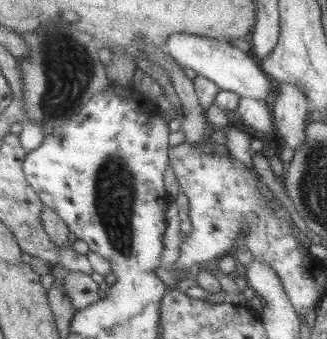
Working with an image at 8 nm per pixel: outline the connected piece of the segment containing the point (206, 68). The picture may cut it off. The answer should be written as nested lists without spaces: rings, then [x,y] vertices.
[[[173,34],[171,38],[167,38],[164,48],[181,67],[191,68],[197,75],[208,78],[219,88],[270,104],[276,82],[264,73],[256,56],[246,54],[230,43],[193,34]]]

